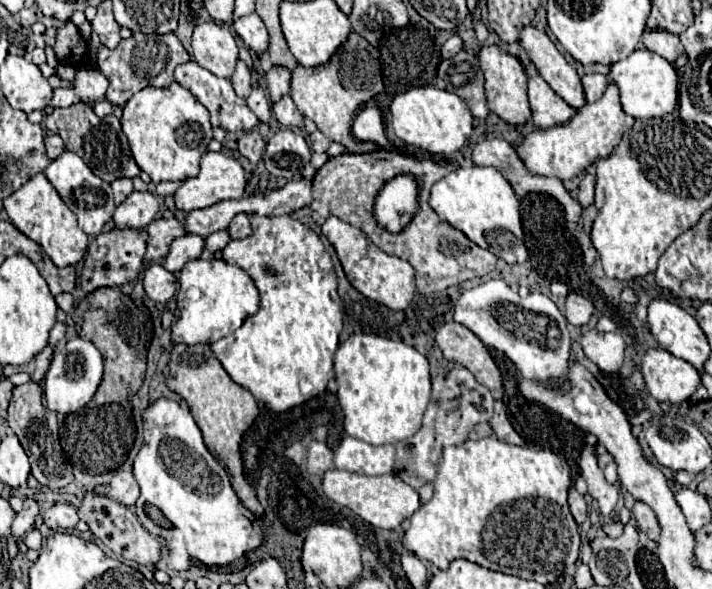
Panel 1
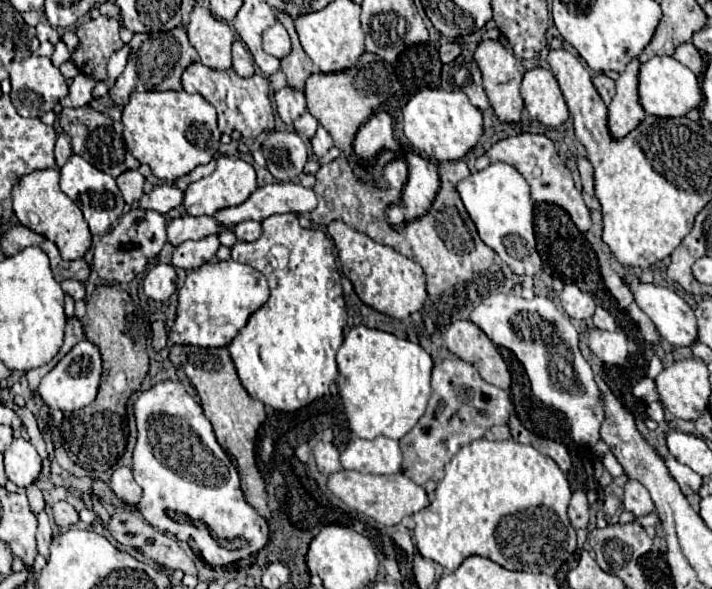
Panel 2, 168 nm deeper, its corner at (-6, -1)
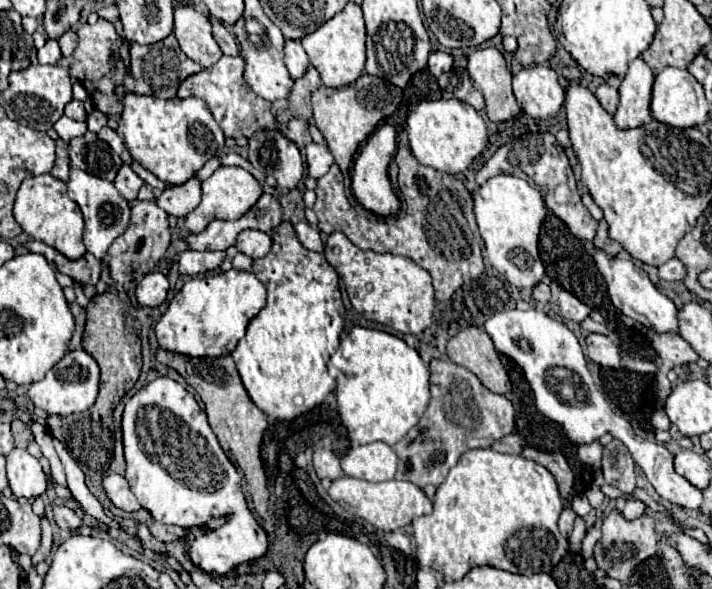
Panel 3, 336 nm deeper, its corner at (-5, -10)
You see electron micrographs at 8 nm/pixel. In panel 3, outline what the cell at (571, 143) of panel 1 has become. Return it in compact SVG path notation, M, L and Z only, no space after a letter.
M638 57L630 63L630 69L620 85L620 105L614 115L616 127L636 129L646 121L652 121L650 115L650 93L652 93L654 75L650 67Z

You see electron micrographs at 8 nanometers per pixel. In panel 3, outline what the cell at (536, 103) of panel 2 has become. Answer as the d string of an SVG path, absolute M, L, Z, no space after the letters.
M524 67L514 77L514 95L532 119L556 117L564 105L564 87L550 67Z

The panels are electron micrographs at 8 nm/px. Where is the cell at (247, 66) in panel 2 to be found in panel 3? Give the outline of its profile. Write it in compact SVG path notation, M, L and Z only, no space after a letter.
M210 19L210 21L212 21L214 37L216 37L222 53L224 53L224 55L240 55L240 49L238 49L238 43L236 43L234 35L230 35L228 29L226 29L220 21L216 21L216 19Z

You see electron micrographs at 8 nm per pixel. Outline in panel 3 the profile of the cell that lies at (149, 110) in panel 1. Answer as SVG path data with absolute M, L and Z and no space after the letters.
M126 95L116 133L144 169L170 185L186 183L204 163L220 153L224 135L208 105L198 99L158 99L152 95Z

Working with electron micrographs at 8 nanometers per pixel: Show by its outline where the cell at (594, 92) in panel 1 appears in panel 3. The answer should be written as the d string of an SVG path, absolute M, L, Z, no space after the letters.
M602 83L602 85L594 91L594 95L598 97L600 105L602 105L610 115L616 113L616 107L618 107L618 91L616 91L614 87Z

